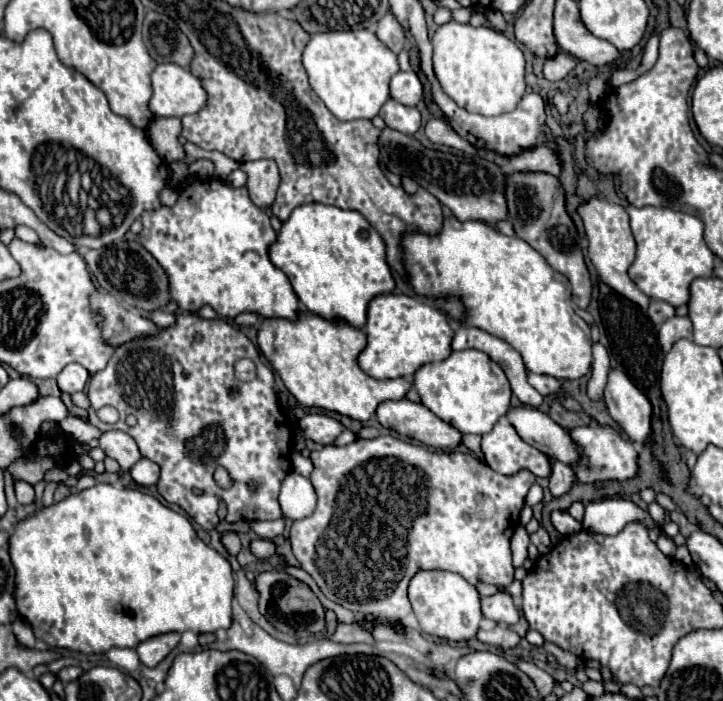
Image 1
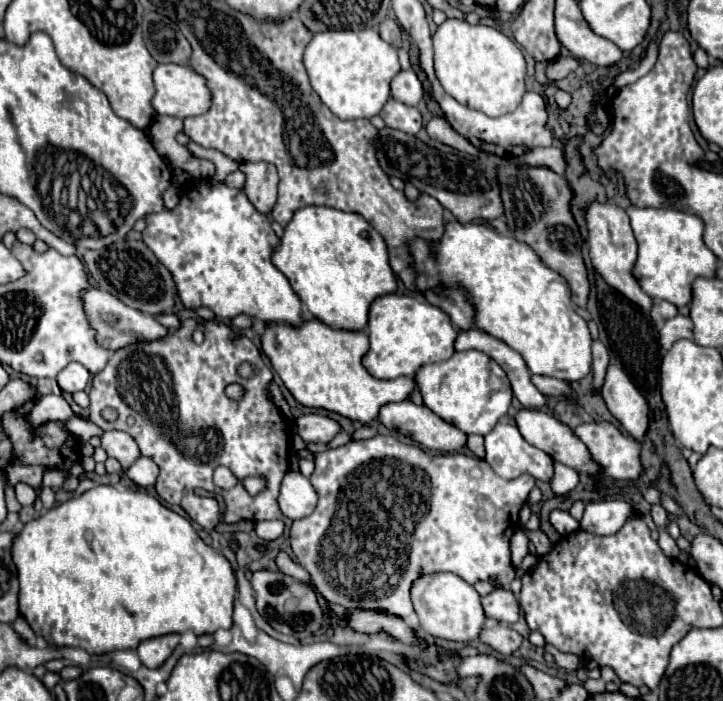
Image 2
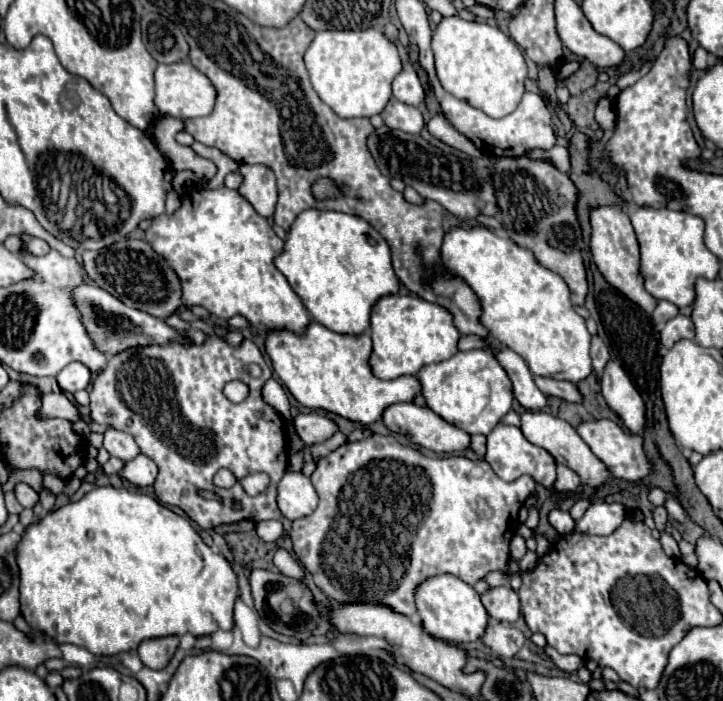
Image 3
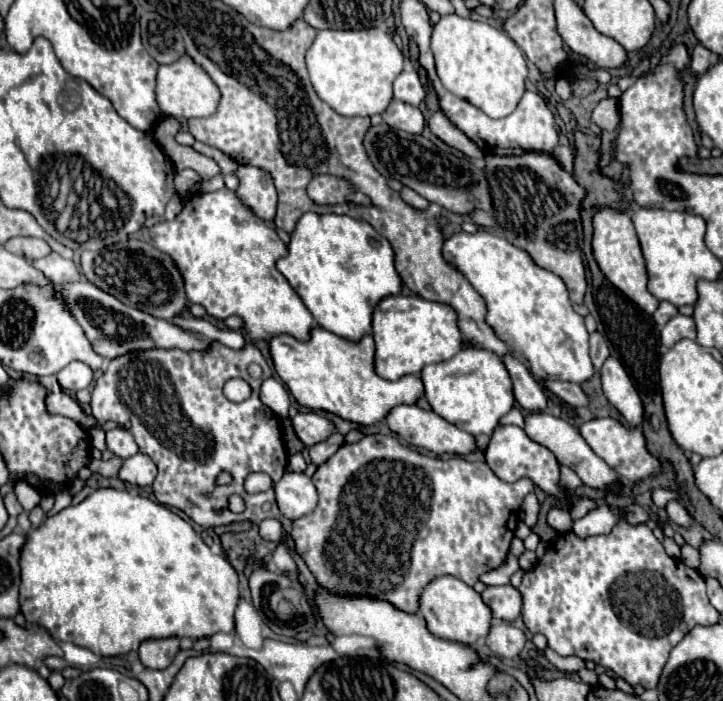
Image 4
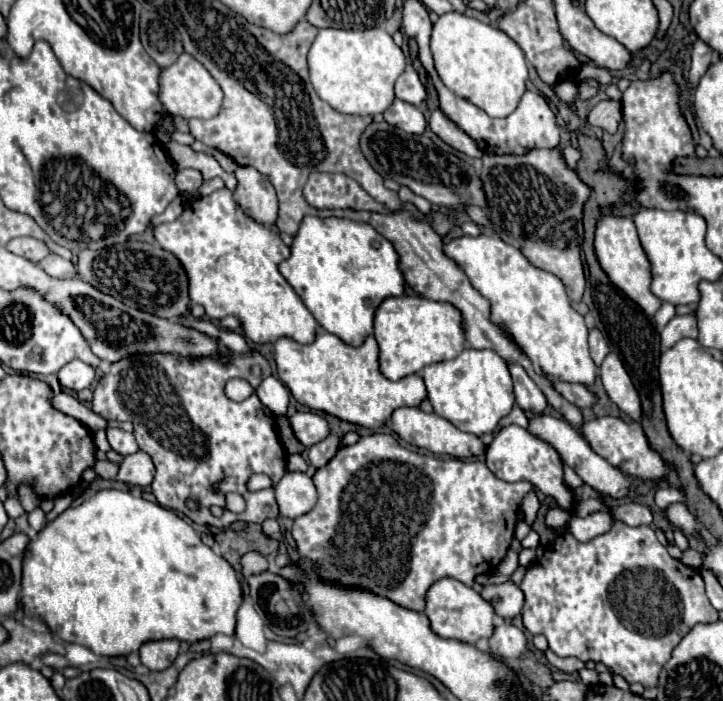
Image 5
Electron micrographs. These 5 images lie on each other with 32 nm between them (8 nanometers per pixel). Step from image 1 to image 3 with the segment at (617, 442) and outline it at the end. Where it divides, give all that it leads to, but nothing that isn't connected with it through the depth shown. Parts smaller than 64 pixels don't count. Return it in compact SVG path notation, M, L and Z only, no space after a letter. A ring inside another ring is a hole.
M590 420L590 422L582 422L576 432L582 436L582 440L590 446L590 450L608 466L608 470L622 480L630 480L630 482L638 482L642 478L646 478L652 468L654 462L646 456L644 452L644 440L640 434L632 434L630 430L626 430L624 426L616 424L614 420Z

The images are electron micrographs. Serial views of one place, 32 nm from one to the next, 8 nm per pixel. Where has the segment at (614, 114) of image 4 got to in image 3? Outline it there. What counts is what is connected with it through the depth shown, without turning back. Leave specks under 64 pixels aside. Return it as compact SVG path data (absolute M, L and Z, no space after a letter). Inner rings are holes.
M602 98L596 108L596 122L602 128L614 128L616 126L616 112L614 112L614 100Z

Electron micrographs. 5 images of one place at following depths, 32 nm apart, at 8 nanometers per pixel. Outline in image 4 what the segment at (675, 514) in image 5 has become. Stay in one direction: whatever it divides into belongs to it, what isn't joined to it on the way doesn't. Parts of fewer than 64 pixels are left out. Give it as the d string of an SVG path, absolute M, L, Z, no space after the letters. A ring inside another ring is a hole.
M672 502L666 506L666 514L668 514L668 520L682 526L682 528L688 528L694 518L688 514L688 510L682 506L682 502Z

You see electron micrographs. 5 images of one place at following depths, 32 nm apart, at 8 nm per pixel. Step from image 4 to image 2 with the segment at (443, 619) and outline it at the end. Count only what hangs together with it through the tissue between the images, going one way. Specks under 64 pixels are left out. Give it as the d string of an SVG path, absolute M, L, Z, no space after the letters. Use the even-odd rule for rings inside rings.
M440 572L432 576L420 576L420 580L416 580L416 584L412 586L412 602L420 618L422 632L434 638L452 642L472 642L482 632L486 614L480 604L480 594L456 574Z

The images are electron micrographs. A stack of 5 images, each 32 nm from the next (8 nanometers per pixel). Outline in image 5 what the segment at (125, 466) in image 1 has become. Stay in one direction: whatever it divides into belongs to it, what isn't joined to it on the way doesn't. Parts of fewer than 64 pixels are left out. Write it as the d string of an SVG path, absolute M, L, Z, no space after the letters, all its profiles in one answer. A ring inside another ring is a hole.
M108 428L106 434L108 434L108 442L110 442L112 450L120 452L122 456L128 456L128 454L138 450L134 434L130 434L130 432L122 430L122 428Z

